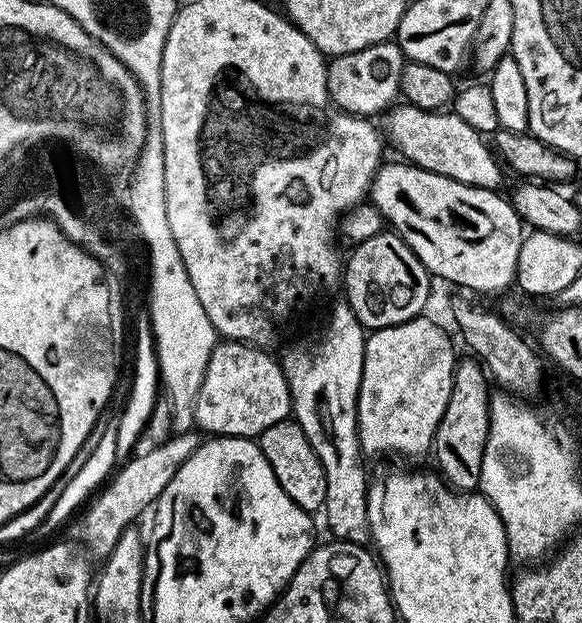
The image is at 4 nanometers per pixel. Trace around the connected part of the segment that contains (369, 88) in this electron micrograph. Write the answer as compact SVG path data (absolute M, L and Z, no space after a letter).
M393 39L363 47L363 51L351 51L347 55L332 58L328 62L327 75L329 100L341 112L351 113L355 117L373 119L376 113L384 114L398 100L406 60L404 51Z

